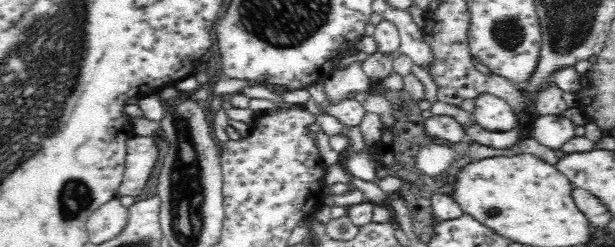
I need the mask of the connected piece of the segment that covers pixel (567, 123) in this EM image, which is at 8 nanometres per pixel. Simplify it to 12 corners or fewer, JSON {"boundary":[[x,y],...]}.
{"boundary":[[561,113],[539,115],[533,138],[554,151],[575,136]]}

